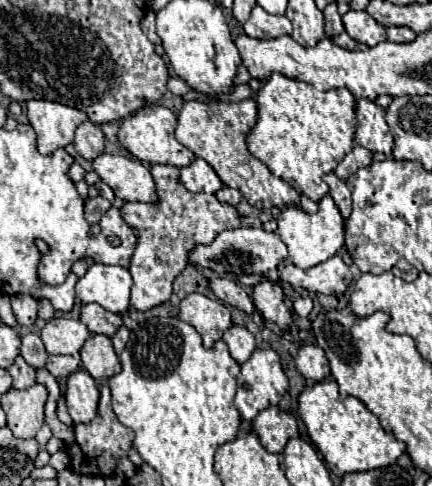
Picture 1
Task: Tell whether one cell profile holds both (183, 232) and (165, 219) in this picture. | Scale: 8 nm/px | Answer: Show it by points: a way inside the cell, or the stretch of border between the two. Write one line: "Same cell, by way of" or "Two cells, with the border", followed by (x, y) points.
Same cell, by way of (174, 228)

